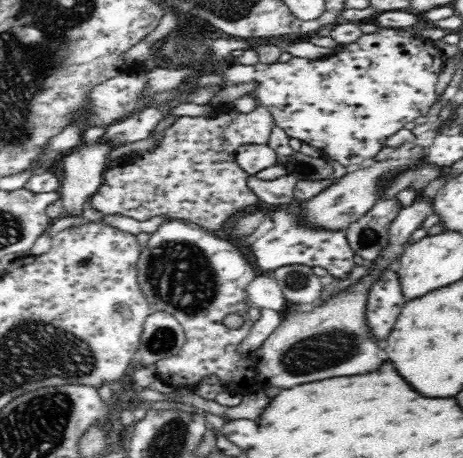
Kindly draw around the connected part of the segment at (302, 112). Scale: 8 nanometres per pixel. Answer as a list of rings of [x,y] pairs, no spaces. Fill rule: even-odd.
[[[378,27],[377,31],[363,33],[355,42],[339,44],[329,55],[320,59],[292,56],[287,62],[277,62],[277,64],[260,62],[251,66],[233,61],[224,72],[194,74],[191,78],[177,83],[174,97],[143,110],[137,116],[112,124],[96,142],[97,145],[107,145],[114,149],[145,140],[154,130],[154,126],[169,116],[173,108],[189,103],[187,94],[193,94],[195,90],[201,88],[209,88],[216,93],[226,86],[253,82],[255,89],[249,94],[271,111],[276,126],[283,128],[289,138],[296,138],[301,140],[301,143],[315,148],[320,153],[319,157],[328,163],[333,160],[349,169],[361,167],[361,164],[372,162],[373,158],[377,158],[379,152],[387,145],[387,138],[391,138],[395,132],[404,128],[405,123],[429,114],[431,106],[437,100],[435,88],[439,82],[439,74],[445,68],[446,59],[445,51],[439,49],[435,42],[415,35],[409,28]]]

